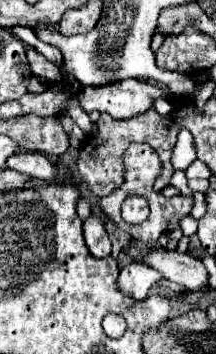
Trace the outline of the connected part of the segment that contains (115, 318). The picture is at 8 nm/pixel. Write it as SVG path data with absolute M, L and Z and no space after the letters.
M110 313L104 317L102 327L108 337L119 338L125 333L127 324L122 316Z

